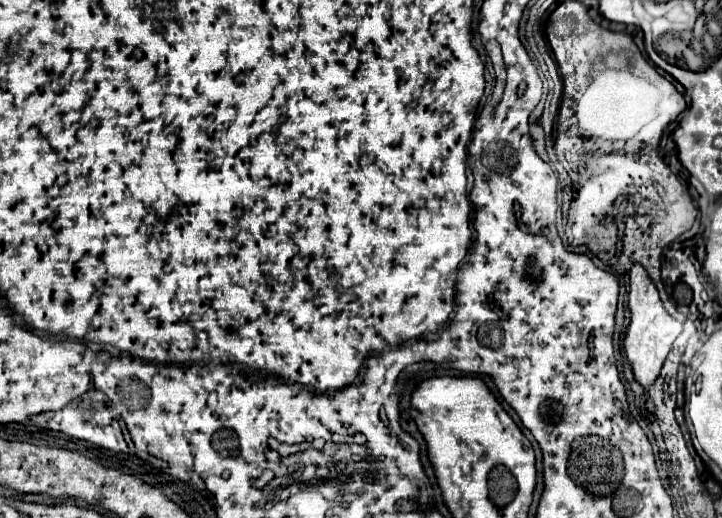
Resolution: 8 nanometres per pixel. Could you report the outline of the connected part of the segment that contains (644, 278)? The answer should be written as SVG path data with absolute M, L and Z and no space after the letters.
M634 265L630 269L628 309L630 309L630 327L628 327L628 333L624 339L626 357L632 365L632 373L634 373L636 381L642 387L650 387L656 381L656 377L658 377L658 373L660 373L660 369L662 369L662 365L672 349L672 343L682 333L682 323L678 323L676 319L672 319L666 313L666 309L658 297L658 289L650 281L650 277L642 265Z

